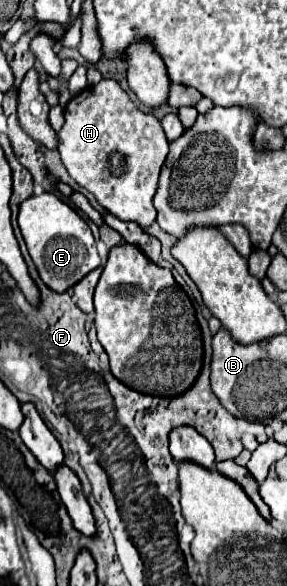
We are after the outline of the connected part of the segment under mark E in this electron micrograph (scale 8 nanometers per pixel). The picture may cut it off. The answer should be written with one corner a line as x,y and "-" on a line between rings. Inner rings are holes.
53,193
33,195
19,205
19,229
27,243
29,255
45,281
57,293
67,291
77,281
81,281
89,271
101,265
101,259
95,249
95,239
89,225
79,217
79,213
63,203

